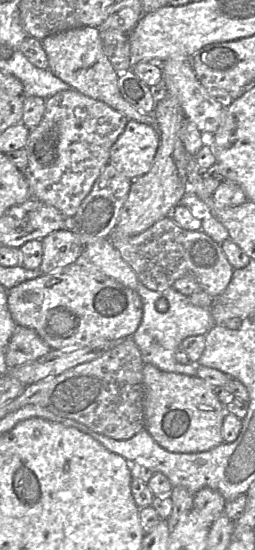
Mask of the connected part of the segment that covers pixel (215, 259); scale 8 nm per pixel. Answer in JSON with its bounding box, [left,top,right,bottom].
[110,217,233,298]

